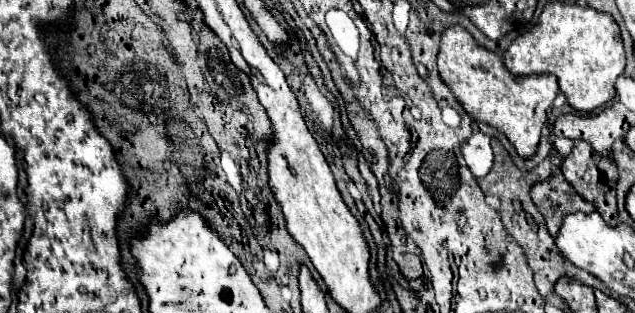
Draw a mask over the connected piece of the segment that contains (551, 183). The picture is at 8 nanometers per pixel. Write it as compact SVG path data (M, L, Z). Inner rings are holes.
M553 174L551 178L537 182L531 188L531 198L539 212L545 218L545 224L549 228L551 236L557 236L561 228L563 216L571 212L593 212L593 204L583 200L575 188L563 178L563 174ZM589 208L589 210L585 210Z

